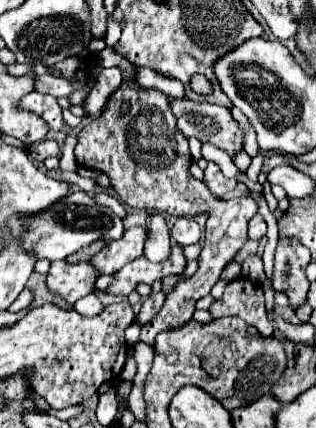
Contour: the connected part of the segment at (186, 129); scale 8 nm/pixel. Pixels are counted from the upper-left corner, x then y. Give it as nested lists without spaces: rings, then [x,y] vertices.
[[[169,98],[169,106],[177,118],[177,128],[187,136],[211,142],[233,156],[243,148],[243,134],[231,112],[209,102],[193,102],[189,98]]]

